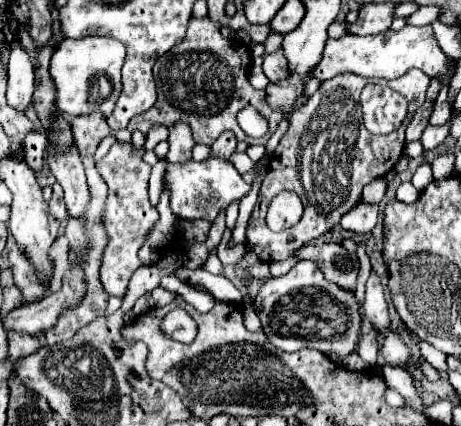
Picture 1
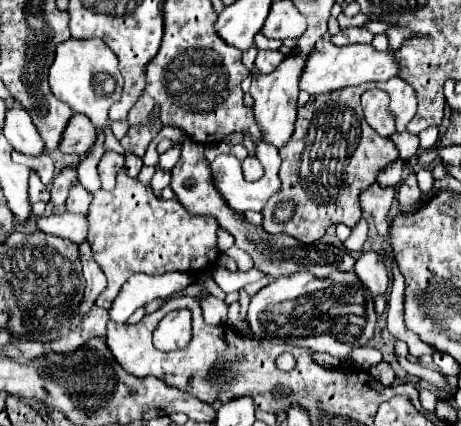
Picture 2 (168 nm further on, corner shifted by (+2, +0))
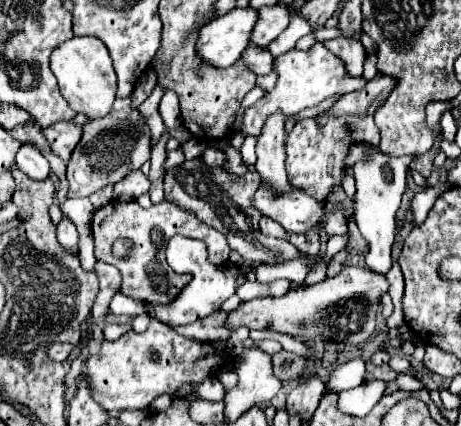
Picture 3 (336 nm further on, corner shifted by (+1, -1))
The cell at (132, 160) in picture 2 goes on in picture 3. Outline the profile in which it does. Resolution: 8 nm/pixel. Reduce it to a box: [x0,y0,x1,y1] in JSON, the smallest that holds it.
[114,170,150,202]

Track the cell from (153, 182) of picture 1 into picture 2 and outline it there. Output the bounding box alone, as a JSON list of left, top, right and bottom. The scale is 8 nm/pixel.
[159,144,181,171]

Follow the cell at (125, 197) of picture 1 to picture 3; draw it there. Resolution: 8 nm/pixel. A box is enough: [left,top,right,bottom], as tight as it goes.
[92,202,230,304]

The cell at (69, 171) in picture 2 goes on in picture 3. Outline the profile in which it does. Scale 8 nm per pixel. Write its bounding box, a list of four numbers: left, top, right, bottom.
[68,98,150,198]

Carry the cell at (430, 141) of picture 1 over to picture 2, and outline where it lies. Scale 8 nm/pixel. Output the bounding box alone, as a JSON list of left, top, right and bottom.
[391,131,419,159]

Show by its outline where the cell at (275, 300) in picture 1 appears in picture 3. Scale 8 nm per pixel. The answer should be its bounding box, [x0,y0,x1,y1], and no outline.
[224,266,390,344]

